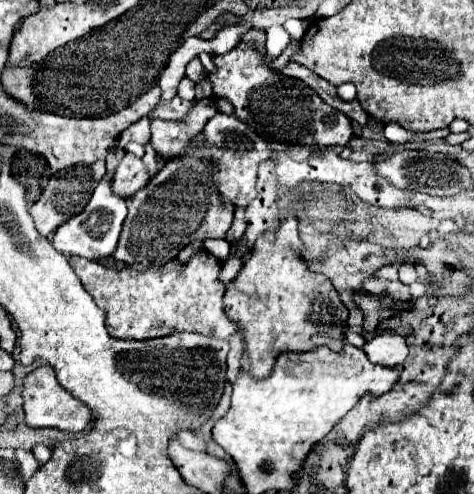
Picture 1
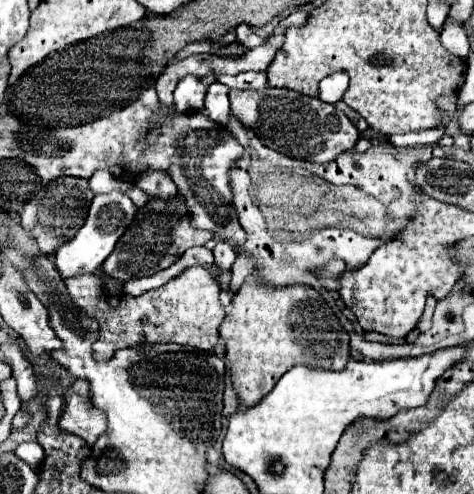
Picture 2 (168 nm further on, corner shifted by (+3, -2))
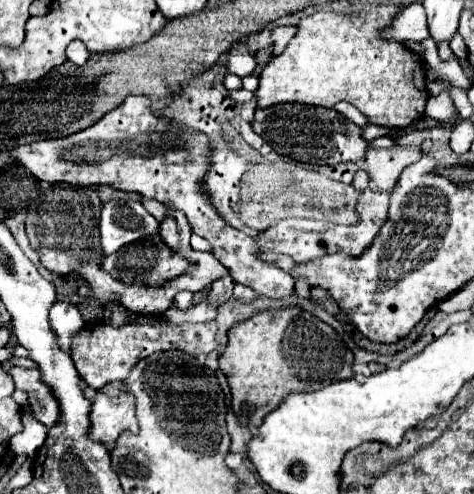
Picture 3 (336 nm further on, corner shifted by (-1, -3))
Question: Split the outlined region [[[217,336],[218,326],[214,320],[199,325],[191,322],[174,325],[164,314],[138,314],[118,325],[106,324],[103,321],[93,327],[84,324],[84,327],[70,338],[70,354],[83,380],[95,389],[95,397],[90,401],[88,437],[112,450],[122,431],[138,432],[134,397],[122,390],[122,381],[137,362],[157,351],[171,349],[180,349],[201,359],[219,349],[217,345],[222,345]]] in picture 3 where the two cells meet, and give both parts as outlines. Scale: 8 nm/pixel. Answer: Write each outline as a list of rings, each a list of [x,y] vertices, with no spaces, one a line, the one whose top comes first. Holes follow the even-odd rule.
[[[138,314],[118,325],[106,324],[103,321],[93,327],[84,324],[84,327],[70,338],[70,354],[87,385],[99,390],[106,383],[124,381],[137,362],[157,351],[180,349],[201,359],[219,349],[217,345],[222,345],[217,336],[218,326],[214,320],[199,325],[191,322],[174,325],[164,314]]]
[[[121,381],[106,383],[102,389],[95,390],[95,397],[90,401],[88,437],[103,443],[108,450],[114,449],[115,440],[122,431],[138,432],[134,397],[122,390]]]

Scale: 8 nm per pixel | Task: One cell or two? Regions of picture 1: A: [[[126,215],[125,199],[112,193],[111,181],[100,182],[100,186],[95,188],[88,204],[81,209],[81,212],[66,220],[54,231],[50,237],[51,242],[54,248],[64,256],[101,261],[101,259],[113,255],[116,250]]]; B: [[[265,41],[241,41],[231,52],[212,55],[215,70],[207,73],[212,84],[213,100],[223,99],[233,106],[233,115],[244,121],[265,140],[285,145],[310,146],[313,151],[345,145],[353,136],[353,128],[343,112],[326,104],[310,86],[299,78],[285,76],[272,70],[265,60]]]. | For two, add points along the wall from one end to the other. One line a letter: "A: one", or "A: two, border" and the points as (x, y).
A: one
B: one

